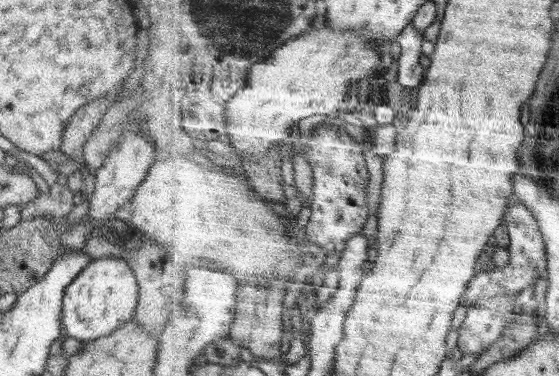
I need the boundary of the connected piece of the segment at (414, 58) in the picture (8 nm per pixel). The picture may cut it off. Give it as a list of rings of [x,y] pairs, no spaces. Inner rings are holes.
[[[413,22],[406,31],[399,36],[398,41],[402,46],[402,55],[399,60],[398,80],[412,88],[422,86],[427,77],[427,69],[422,66],[422,44],[424,37],[421,30]]]

